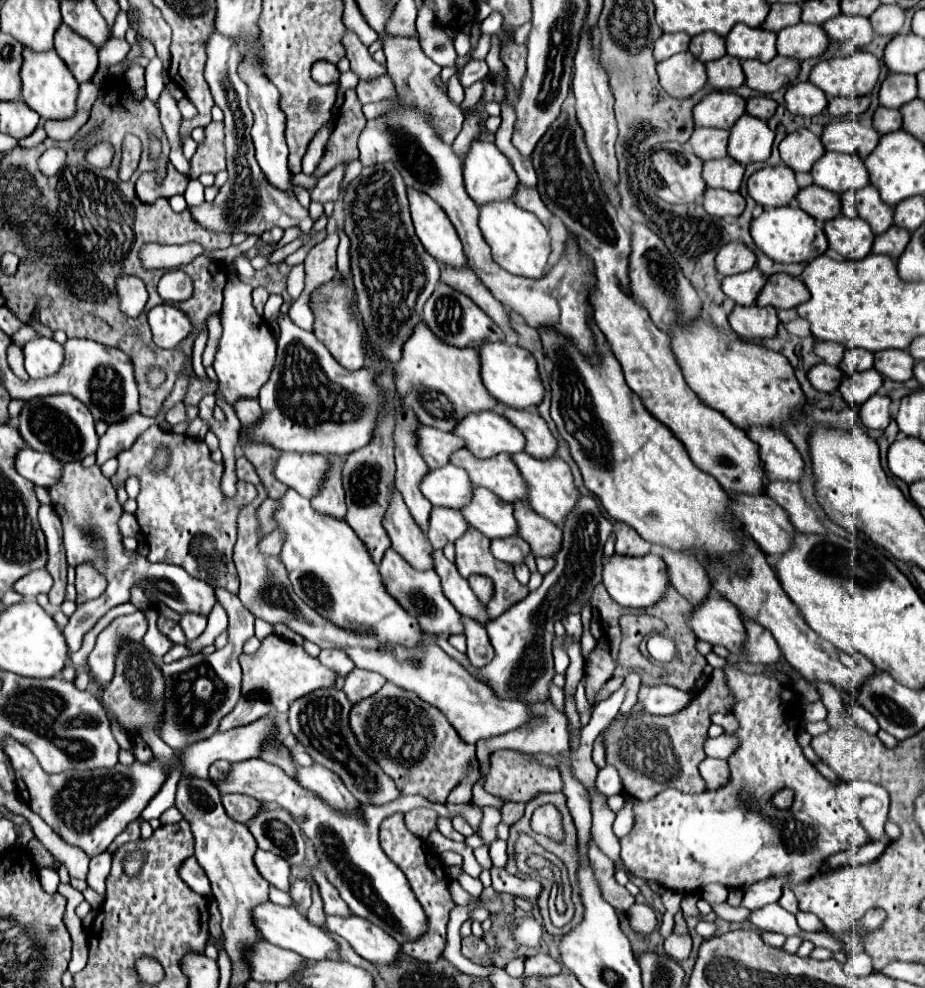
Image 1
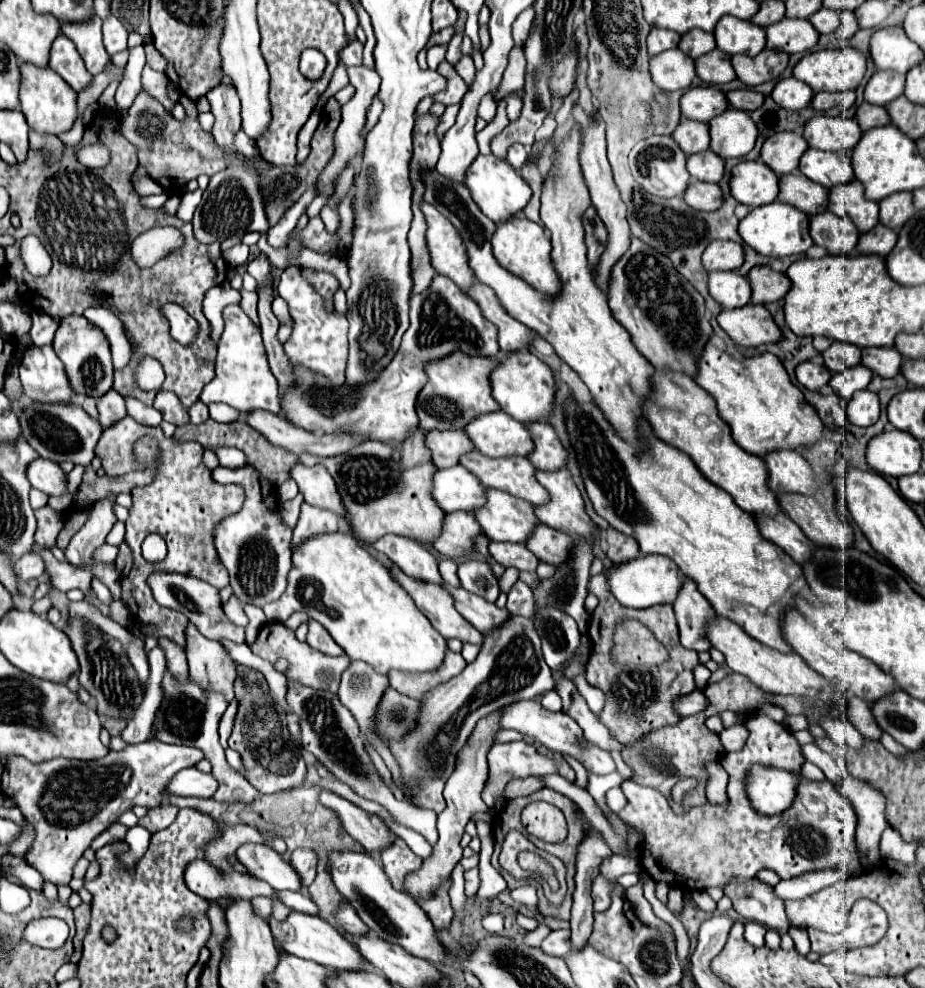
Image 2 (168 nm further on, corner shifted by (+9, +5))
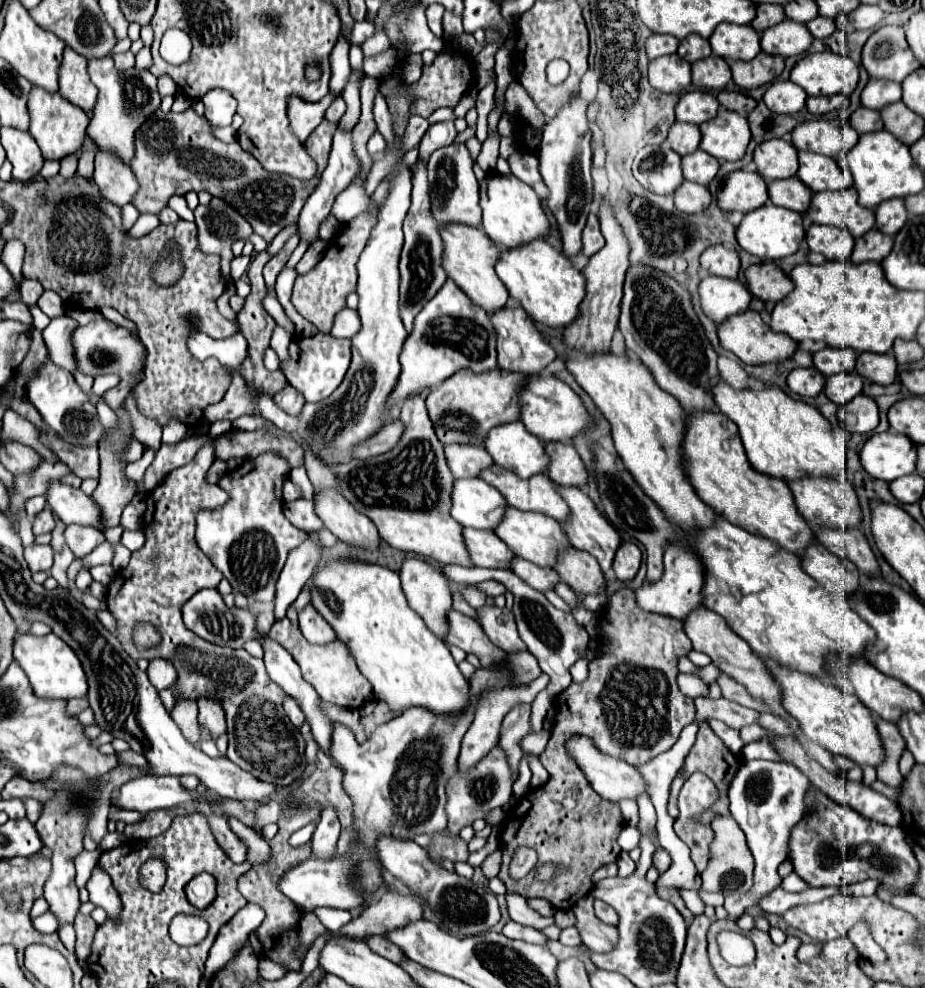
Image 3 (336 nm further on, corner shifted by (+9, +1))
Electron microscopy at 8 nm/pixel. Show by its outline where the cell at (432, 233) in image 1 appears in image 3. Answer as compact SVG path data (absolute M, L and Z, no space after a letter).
M463 224L437 226L437 230L439 230L439 236L443 240L443 270L447 272L447 276L477 306L485 308L487 312L505 306L505 302L509 298L509 292L493 270L493 266L499 258L499 250L493 246L493 242L487 238L487 234L479 228L471 228L471 226L463 226Z

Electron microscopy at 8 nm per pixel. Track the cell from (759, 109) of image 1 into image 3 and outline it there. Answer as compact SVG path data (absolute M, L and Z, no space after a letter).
M723 90L723 92L717 94L717 100L727 110L733 110L733 112L743 114L743 116L749 116L749 112L757 106L757 102L751 96L743 94L743 92L727 92L727 90Z

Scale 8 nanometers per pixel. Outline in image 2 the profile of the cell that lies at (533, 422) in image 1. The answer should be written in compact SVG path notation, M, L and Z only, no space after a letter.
M533 422L527 424L533 442L535 442L535 450L531 452L531 462L537 470L561 470L567 466L567 450L561 444L561 440L557 438L555 430L551 424L547 422Z

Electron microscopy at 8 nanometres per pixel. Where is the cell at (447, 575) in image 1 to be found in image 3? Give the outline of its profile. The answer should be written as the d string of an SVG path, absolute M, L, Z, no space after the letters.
M483 606L483 610L477 610L477 622L481 624L487 638L501 650L505 652L525 650L525 642L517 634L515 616L509 608Z

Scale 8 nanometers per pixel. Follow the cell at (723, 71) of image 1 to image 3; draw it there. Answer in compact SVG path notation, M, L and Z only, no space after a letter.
M709 56L691 64L691 72L693 84L707 90L723 90L731 80L729 64L719 56Z

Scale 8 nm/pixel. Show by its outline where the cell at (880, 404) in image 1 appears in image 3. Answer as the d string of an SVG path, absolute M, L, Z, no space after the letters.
M859 394L845 404L845 428L849 432L871 432L879 424L879 412L873 398Z

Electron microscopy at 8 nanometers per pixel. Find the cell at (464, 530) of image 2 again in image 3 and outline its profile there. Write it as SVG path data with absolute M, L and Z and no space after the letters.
M463 530L469 558L475 566L485 568L509 568L515 556L491 530Z

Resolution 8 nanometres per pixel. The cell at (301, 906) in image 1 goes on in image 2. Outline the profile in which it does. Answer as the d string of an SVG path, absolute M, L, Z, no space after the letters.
M297 848L291 854L291 864L299 872L299 876L303 878L303 890L301 892L307 894L307 886L315 880L315 870L317 870L317 854L315 854L315 850Z

